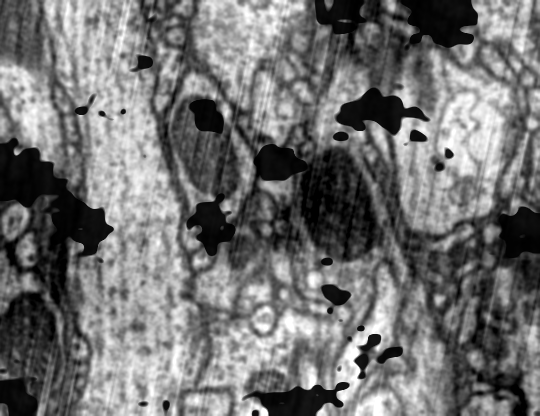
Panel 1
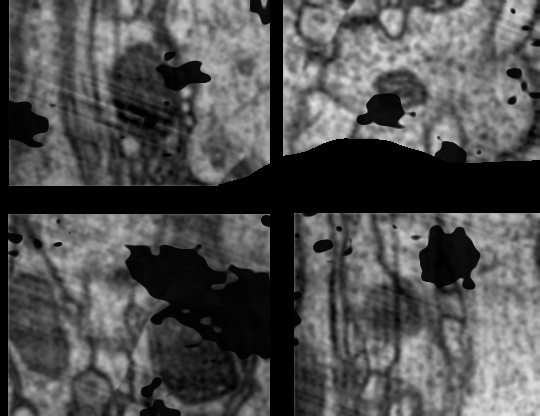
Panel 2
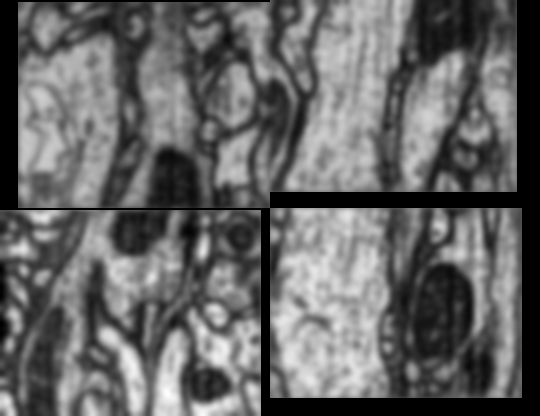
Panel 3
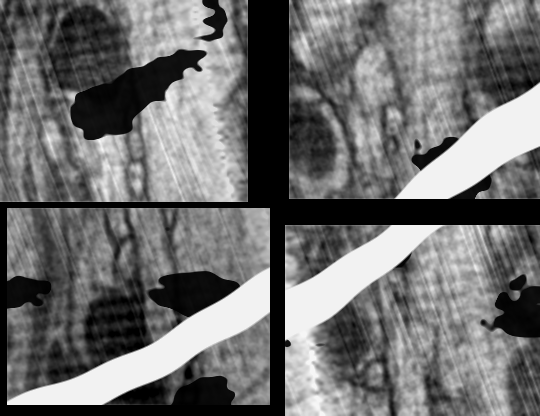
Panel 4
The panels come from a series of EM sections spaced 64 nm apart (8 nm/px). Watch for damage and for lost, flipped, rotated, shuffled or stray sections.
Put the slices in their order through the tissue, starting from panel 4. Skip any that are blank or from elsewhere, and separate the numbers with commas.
4, 3, 1, 2

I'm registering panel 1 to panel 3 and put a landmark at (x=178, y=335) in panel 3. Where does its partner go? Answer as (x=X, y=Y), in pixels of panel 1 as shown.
(x=300, y=339)

